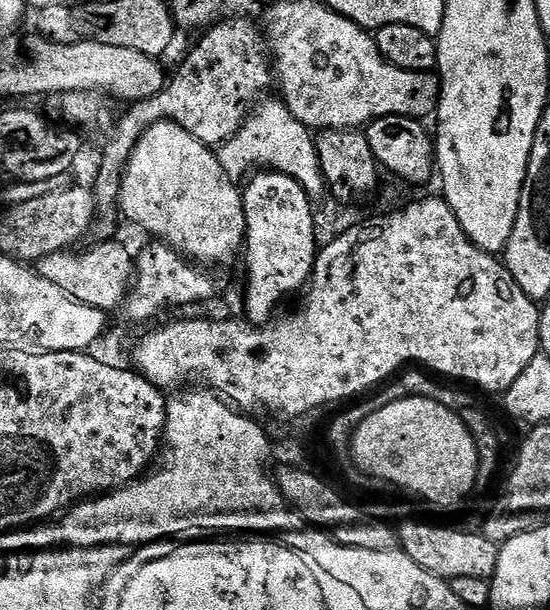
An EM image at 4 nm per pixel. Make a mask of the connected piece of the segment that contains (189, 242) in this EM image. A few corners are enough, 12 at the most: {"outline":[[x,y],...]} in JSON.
{"outline":[[180,123],[141,137],[121,215],[200,264],[247,241],[243,192]]}

